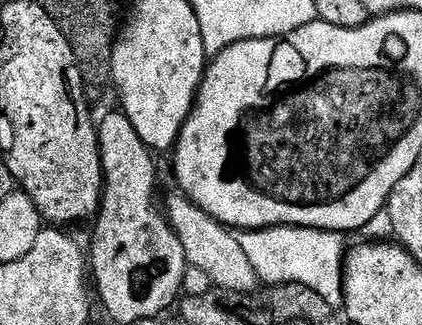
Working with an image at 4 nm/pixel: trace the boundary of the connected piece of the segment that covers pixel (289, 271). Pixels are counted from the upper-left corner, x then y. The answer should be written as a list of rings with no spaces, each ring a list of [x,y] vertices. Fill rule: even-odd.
[[[278,225],[267,229],[242,232],[238,241],[247,252],[248,259],[257,271],[258,278],[265,283],[288,283],[306,285],[321,296],[328,305],[337,307],[343,301],[343,266],[347,256],[346,238],[328,229],[303,229],[299,225]]]

